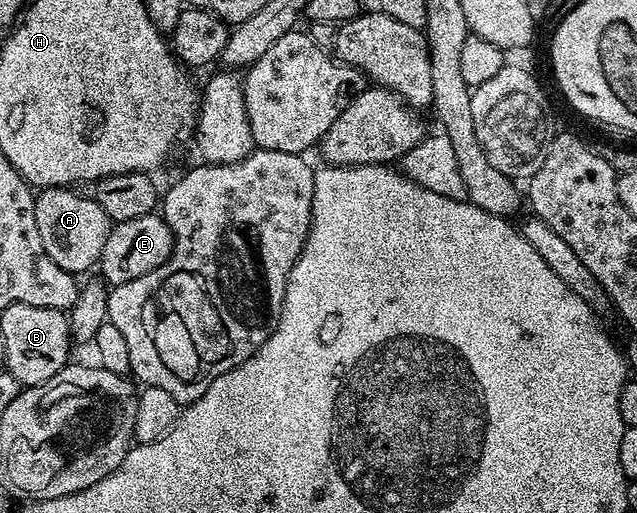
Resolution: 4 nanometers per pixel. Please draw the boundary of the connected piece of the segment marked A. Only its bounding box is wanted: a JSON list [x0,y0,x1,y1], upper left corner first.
[35,187,110,275]

